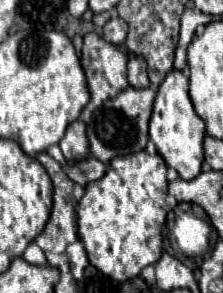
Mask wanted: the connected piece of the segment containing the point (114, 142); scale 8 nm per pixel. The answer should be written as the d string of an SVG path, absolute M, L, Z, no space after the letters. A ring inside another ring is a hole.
M128 86L116 98L104 102L92 114L88 124L88 140L90 140L90 154L102 162L110 162L116 156L136 154L146 148L148 142L148 122L152 114L152 102L156 92L152 88L132 88Z

